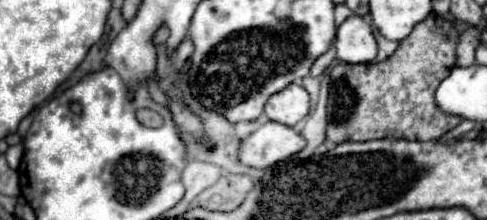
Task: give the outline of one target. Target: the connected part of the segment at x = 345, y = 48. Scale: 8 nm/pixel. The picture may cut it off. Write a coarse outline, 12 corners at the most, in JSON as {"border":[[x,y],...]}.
{"border":[[349,16],[337,30],[337,58],[367,64],[377,56],[369,22]]}

